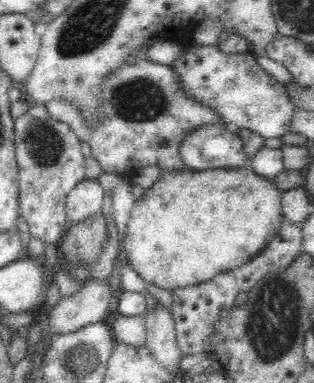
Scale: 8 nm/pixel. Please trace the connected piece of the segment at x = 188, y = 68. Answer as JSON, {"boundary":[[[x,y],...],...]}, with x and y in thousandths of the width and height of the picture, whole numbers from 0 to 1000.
{"boundary":[[[685,117],[586,123],[541,172],[570,232],[621,264],[669,279],[732,329],[796,337],[841,360],[908,352],[930,339],[939,266],[908,219],[850,193],[799,136],[717,138]]]}

